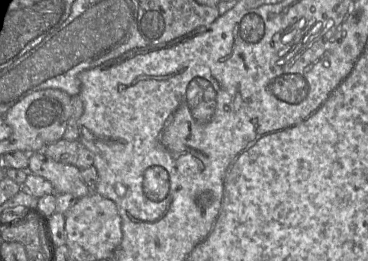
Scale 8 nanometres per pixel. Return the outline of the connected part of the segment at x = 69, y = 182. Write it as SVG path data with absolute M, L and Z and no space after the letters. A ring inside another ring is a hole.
M43 151L29 154L28 173L41 176L49 181L55 194L68 193L82 198L92 192L81 177L76 165L64 164L47 157Z

